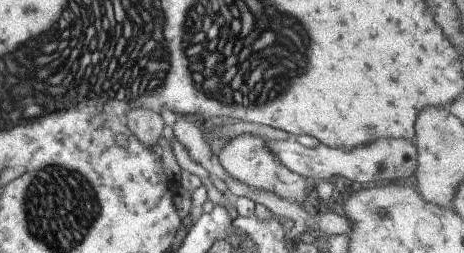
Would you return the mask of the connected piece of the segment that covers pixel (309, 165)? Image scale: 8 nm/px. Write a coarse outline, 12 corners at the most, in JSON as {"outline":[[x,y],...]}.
{"outline":[[407,139],[353,149],[296,140],[268,148],[313,183],[346,177],[387,183],[411,177],[418,149]]}

